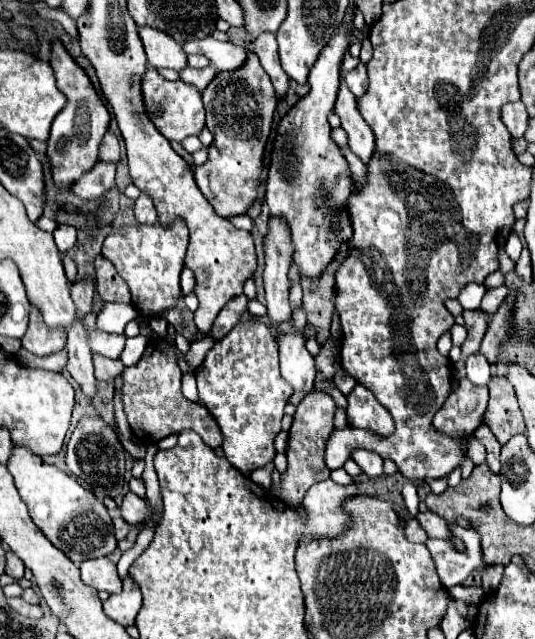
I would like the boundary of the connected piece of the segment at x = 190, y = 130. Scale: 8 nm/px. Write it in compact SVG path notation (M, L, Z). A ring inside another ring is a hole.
M154 68L146 70L142 76L142 96L148 118L154 122L158 132L166 136L170 142L182 142L188 136L200 136L204 128L204 108L202 108L202 94L196 86L186 84L182 80L170 82L162 78Z

